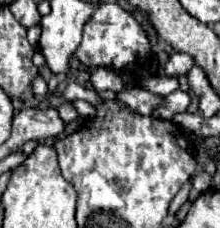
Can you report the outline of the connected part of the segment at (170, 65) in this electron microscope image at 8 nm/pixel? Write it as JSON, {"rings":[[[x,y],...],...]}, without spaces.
{"rings":[[[173,53],[173,55],[169,55],[165,69],[167,69],[169,77],[179,77],[179,75],[185,75],[193,65],[195,65],[195,61],[187,53]]]}

